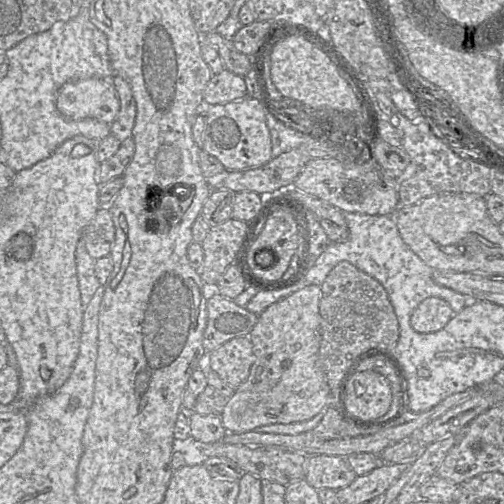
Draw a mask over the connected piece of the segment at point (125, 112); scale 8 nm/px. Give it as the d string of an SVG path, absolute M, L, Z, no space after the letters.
M114 74L112 82L120 101L120 110L110 125L111 134L122 143L132 137L137 106L130 84L122 76Z

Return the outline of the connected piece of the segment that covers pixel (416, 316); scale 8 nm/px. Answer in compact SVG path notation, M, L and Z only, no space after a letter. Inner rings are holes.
M428 297L415 308L410 323L417 332L431 333L442 329L454 315L447 301L439 297Z

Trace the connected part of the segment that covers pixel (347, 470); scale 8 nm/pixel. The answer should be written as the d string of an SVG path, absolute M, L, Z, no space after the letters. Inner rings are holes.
M317 454L307 457L305 480L316 490L339 490L350 485L356 477L347 456Z

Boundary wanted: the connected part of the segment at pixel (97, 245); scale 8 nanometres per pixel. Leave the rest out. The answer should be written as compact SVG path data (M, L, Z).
M100 207L85 228L82 239L94 260L110 255L115 240L115 226L108 207Z

